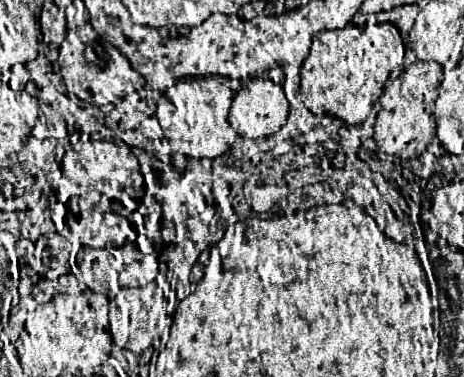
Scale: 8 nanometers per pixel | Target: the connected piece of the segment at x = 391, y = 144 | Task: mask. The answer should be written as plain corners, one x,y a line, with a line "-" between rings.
415,60
387,82
379,98
379,110
373,132
377,146
385,154
403,160
413,160
425,152
429,140
435,134
433,104
435,104
435,90
441,82
441,74
443,68
435,60

